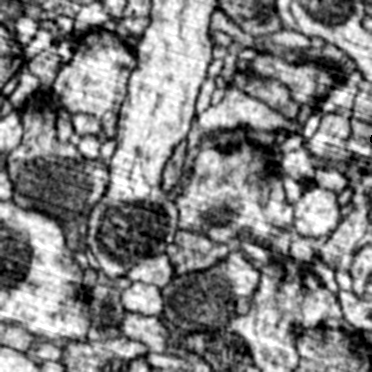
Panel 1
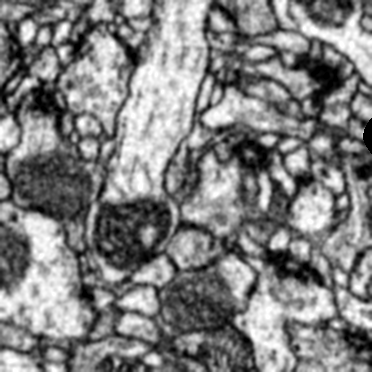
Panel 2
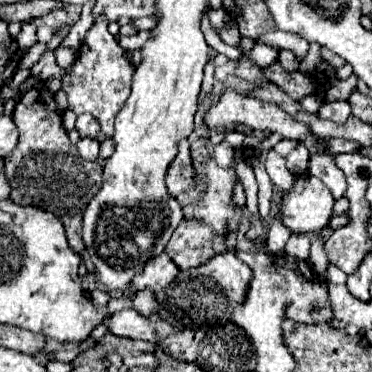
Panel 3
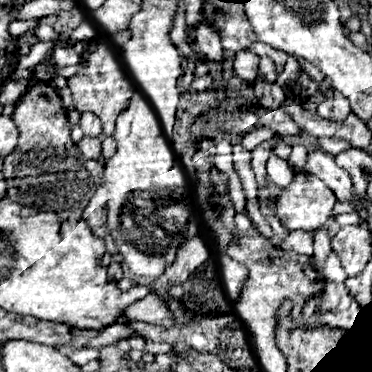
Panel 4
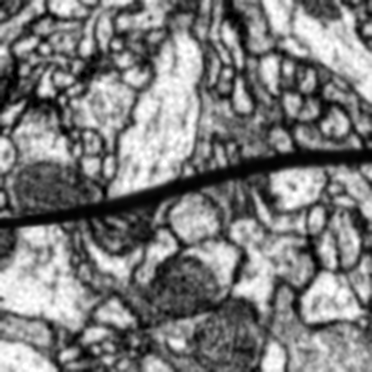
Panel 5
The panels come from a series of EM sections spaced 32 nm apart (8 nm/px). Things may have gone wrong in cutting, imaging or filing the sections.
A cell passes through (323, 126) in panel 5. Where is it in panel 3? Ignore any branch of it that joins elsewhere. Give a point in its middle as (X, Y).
(336, 112)

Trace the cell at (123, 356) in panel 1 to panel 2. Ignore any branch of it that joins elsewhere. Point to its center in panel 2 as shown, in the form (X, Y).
(87, 360)

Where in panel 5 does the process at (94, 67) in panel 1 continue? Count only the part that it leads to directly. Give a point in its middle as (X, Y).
(106, 106)

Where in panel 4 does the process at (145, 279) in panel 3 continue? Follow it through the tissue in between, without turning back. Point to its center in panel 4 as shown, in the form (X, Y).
(193, 254)

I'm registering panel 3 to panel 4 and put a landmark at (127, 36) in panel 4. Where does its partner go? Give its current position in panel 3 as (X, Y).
(158, 19)

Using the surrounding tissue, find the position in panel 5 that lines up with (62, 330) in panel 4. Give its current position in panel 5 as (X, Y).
(41, 328)

